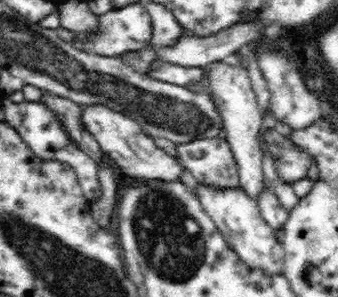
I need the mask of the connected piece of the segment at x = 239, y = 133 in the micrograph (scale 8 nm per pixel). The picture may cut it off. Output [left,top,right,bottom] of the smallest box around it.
[202,60,266,200]

